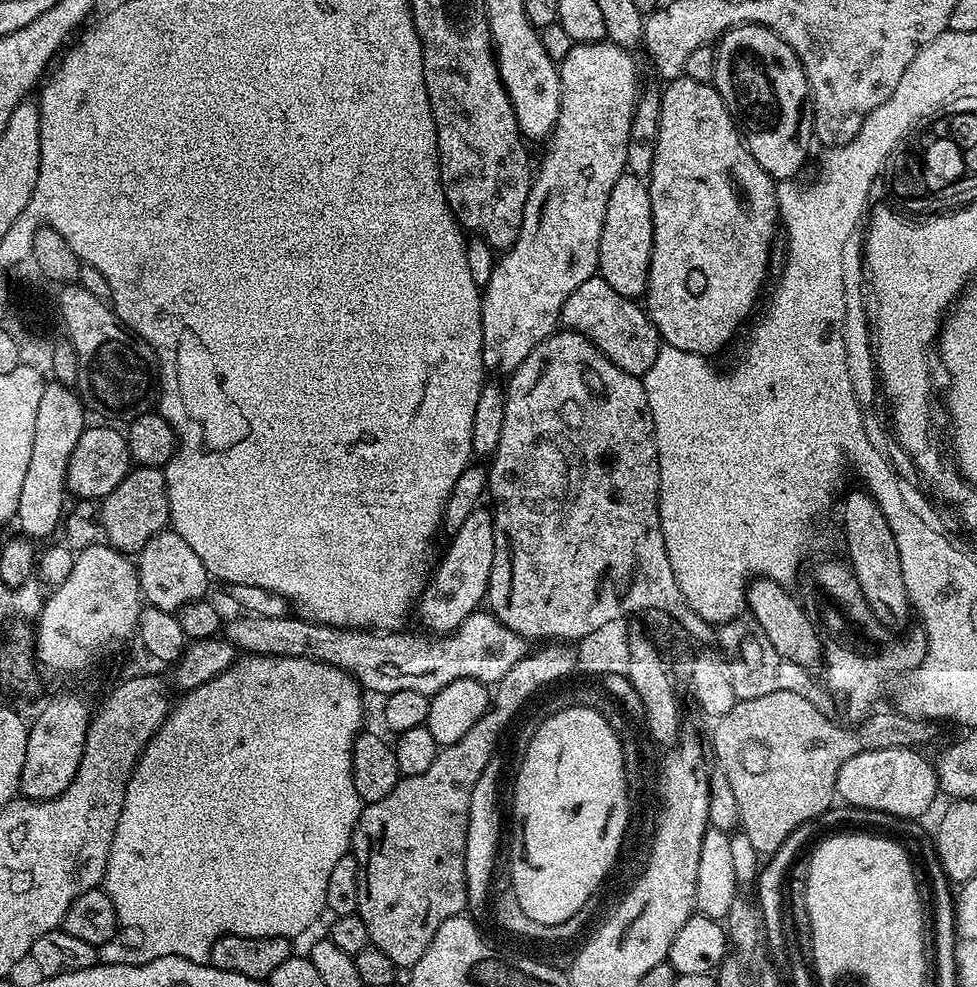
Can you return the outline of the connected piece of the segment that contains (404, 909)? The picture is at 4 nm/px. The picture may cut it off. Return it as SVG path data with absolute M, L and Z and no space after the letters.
M556 642L551 646L540 646L537 652L531 651L523 659L509 671L504 678L500 680L494 688L494 699L491 701L490 707L486 714L482 714L482 718L478 718L478 722L474 722L474 726L466 733L466 738L462 738L456 744L449 744L441 747L440 753L434 758L434 766L430 766L430 770L426 770L426 774L414 774L413 776L405 776L399 780L394 786L394 790L390 790L390 794L386 794L386 798L378 798L378 802L373 804L364 804L356 829L352 835L351 851L358 862L358 906L356 912L362 918L362 922L366 922L366 930L368 931L369 941L377 948L382 950L382 954L386 954L386 958L390 958L390 962L396 964L397 969L408 970L412 965L418 962L418 958L422 958L422 954L426 954L426 946L430 946L430 942L434 938L434 934L438 934L438 926L442 926L442 922L446 922L446 918L454 918L461 915L467 909L467 892L466 892L466 830L467 819L470 816L470 796L473 793L474 786L477 785L478 776L482 774L486 764L490 762L492 756L497 755L500 739L504 736L504 731L508 728L508 723L516 716L516 711L535 694L539 688L544 688L547 684L552 684L555 680L560 680L563 676L568 676L571 672L577 671L577 653L571 647L565 646L563 643Z

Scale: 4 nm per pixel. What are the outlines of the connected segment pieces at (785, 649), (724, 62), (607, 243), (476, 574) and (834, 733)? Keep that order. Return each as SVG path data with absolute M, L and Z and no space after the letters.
M753 579L746 589L746 608L751 619L755 620L757 626L770 638L771 645L782 654L782 658L812 670L815 664L817 667L822 660L820 633L816 631L809 609L801 601L800 605L788 591L785 585L773 580Z
M761 24L731 28L720 37L714 51L714 87L738 121L750 154L773 180L788 182L796 178L808 160L808 136L810 140L809 129L800 125L810 100L802 62L781 36Z
M622 175L610 190L610 202L606 202L606 222L602 222L602 242L598 246L598 275L610 282L618 294L643 297L648 291L653 242L654 218L647 183L639 176Z
M487 507L474 509L466 522L451 533L452 545L444 552L436 573L430 576L420 593L418 613L420 620L432 634L449 634L485 603L488 595L488 579L494 566L494 526Z
M778 690L777 693L758 698L737 700L728 714L715 721L716 729L712 732L710 752L711 755L712 752L716 755L716 760L720 763L717 764L719 771L729 776L730 787L738 804L739 827L743 836L750 838L750 846L754 846L756 852L773 854L786 842L792 831L805 827L807 820L819 821L837 799L838 770L842 770L844 763L854 754L870 748L928 744L924 739L924 728L920 728L920 720L904 717L895 710L888 711L889 713L878 712L861 723L865 724L861 726L860 732L855 732L852 728L835 724L833 717L822 714L817 706L801 695Z

